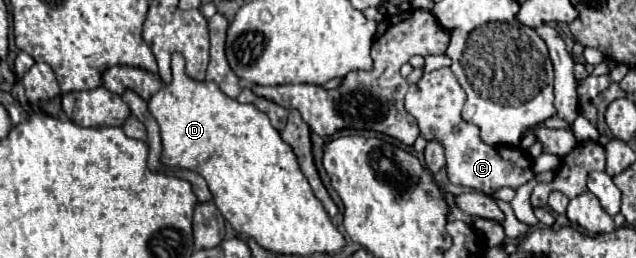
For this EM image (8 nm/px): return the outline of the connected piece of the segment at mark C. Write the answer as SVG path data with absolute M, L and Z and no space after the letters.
M449 67L425 73L419 83L411 85L405 95L407 111L417 119L421 135L429 139L437 139L441 147L445 147L447 159L447 177L451 183L481 191L485 195L493 195L501 187L519 189L521 185L529 183L535 173L531 169L533 161L521 147L505 147L505 145L487 145L479 137L479 127L465 123L461 119L461 109L465 103L465 91L457 83L455 75Z

